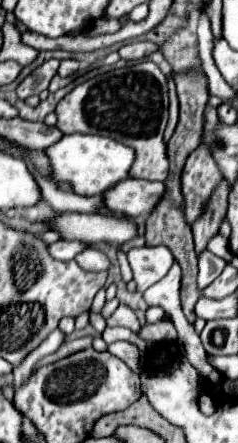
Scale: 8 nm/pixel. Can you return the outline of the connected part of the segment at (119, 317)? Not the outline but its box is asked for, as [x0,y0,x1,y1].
[106,304,141,332]

